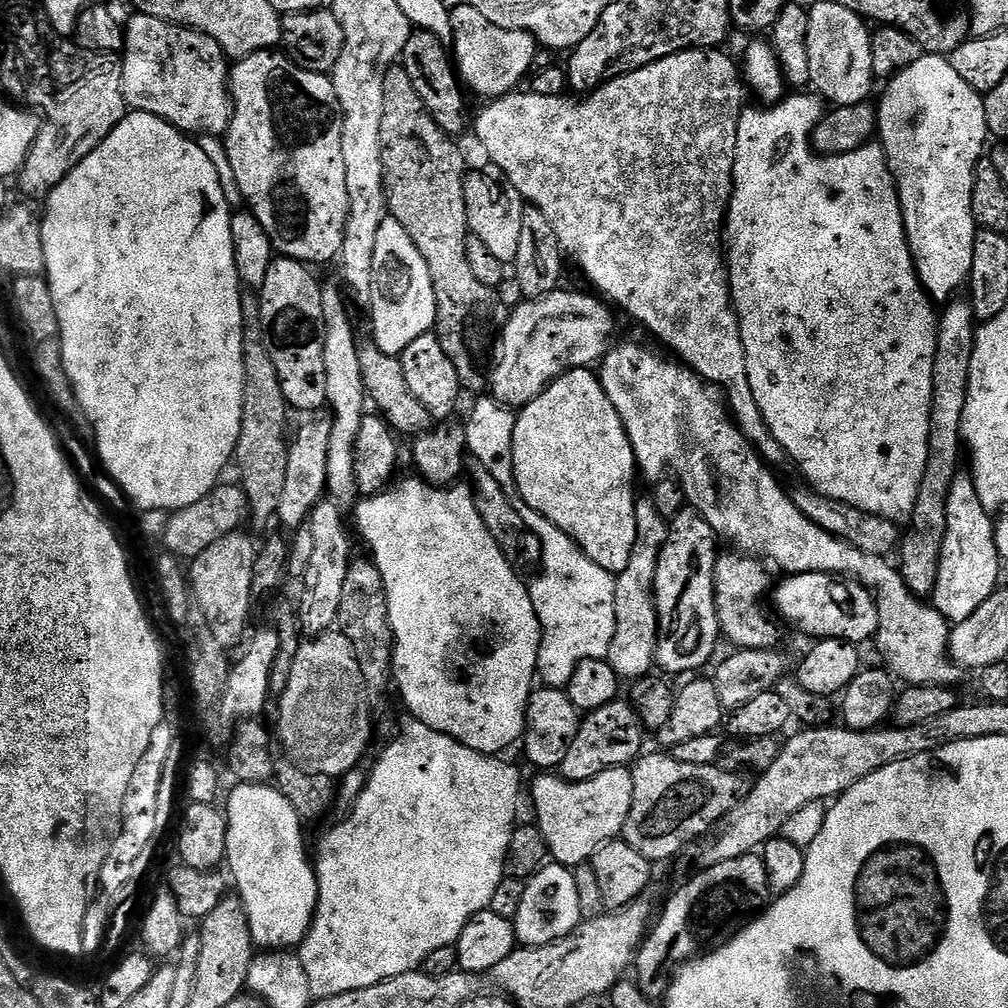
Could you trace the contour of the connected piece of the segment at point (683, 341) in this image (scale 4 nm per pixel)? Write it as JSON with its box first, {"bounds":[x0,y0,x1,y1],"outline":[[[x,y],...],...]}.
{"bounds":[474,48,786,466],"outline":[[[691,48],[685,52],[679,52],[678,54],[670,54],[666,58],[662,58],[658,62],[650,62],[650,66],[642,66],[638,70],[628,72],[624,76],[619,76],[613,80],[608,81],[606,84],[600,85],[599,88],[594,92],[587,93],[583,98],[572,98],[576,100],[568,100],[567,95],[562,96],[543,96],[537,92],[531,90],[525,91],[526,94],[523,96],[520,90],[513,91],[507,96],[498,96],[487,101],[488,104],[484,109],[481,110],[477,116],[474,116],[474,124],[476,120],[476,136],[480,139],[482,147],[488,151],[487,159],[491,163],[497,164],[498,167],[504,171],[506,178],[510,178],[510,182],[514,186],[514,190],[518,190],[518,194],[522,194],[522,198],[531,207],[542,210],[542,214],[546,214],[546,218],[550,221],[550,226],[554,226],[554,234],[558,238],[561,249],[565,257],[574,259],[580,263],[580,268],[584,271],[584,276],[593,284],[595,291],[599,293],[605,301],[611,302],[617,309],[621,308],[624,312],[629,312],[634,319],[640,324],[645,324],[666,347],[669,348],[672,353],[675,354],[687,367],[691,368],[701,380],[717,387],[720,389],[725,401],[726,407],[733,420],[736,421],[736,426],[739,428],[741,434],[743,434],[749,444],[760,453],[761,457],[769,465],[777,466],[776,464],[785,463],[786,453],[784,447],[778,442],[778,438],[774,438],[774,434],[770,434],[770,426],[766,426],[766,418],[762,418],[762,410],[758,410],[758,401],[754,398],[754,390],[750,390],[750,378],[748,377],[748,371],[746,370],[746,350],[744,349],[744,343],[742,342],[742,334],[740,333],[740,323],[736,317],[736,309],[732,307],[732,287],[728,284],[728,262],[726,259],[726,217],[728,214],[728,203],[732,201],[732,175],[734,174],[734,162],[736,161],[736,147],[738,146],[738,122],[740,121],[740,114],[746,107],[746,101],[744,101],[744,92],[746,93],[746,84],[742,79],[741,69],[731,60],[730,57],[724,53],[724,50],[720,48]]]}

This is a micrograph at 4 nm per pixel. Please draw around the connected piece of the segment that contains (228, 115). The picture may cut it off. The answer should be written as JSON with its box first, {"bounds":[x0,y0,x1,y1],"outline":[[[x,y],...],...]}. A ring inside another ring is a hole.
{"bounds":[122,14,232,137],"outline":[[[134,14],[129,18],[124,28],[124,51],[122,53],[122,63],[124,65],[124,85],[122,86],[122,94],[124,100],[128,103],[129,109],[137,112],[145,112],[146,114],[154,114],[158,118],[162,118],[167,124],[174,125],[185,134],[195,134],[197,137],[204,135],[212,135],[223,137],[229,126],[232,124],[232,93],[230,91],[230,60],[224,55],[224,52],[218,46],[218,42],[214,42],[214,38],[204,36],[201,32],[195,32],[192,28],[183,28],[177,24],[170,22],[162,22],[162,18],[154,18],[143,14]]]}

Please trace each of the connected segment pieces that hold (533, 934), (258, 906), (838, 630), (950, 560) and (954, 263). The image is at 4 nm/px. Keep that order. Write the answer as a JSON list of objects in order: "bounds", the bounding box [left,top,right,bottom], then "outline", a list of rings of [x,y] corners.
[{"bounds":[513,862,582,948],"outline":[[[549,862],[525,883],[522,906],[518,906],[518,914],[513,920],[516,939],[523,947],[537,948],[553,944],[555,940],[565,940],[582,923],[580,888],[572,875],[573,869]]]},{"bounds":[226,784,318,950],"outline":[[[236,784],[233,789],[226,807],[226,868],[243,904],[253,945],[260,950],[295,949],[312,929],[318,902],[316,869],[304,849],[300,815],[272,784]]]},{"bounds":[774,572,880,646],"outline":[[[798,572],[779,584],[780,581],[774,588],[779,619],[789,620],[798,631],[811,638],[847,640],[860,646],[863,640],[871,641],[880,629],[876,599],[855,578],[841,578],[827,572]]]},{"bounds":[930,470,1001,625],"outline":[[[964,470],[957,471],[946,498],[946,538],[942,542],[938,582],[930,597],[932,607],[939,610],[949,625],[966,622],[1001,583],[1000,567],[993,513],[982,506],[971,475]]]},{"bounds":[878,53,990,302],"outline":[[[932,53],[920,55],[914,66],[906,66],[887,81],[884,97],[878,101],[878,143],[896,180],[898,198],[912,261],[925,294],[933,302],[947,302],[960,287],[969,283],[974,262],[976,219],[972,213],[972,191],[976,164],[985,155],[984,143],[990,140],[984,96],[954,70],[951,59]]]}]

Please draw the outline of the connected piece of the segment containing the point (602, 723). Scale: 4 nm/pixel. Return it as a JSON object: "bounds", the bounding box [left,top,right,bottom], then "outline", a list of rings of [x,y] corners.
{"bounds":[558,698,646,784],"outline":[[[618,698],[598,710],[587,713],[581,719],[578,734],[574,734],[574,742],[570,742],[566,758],[562,758],[558,775],[561,780],[577,784],[590,778],[598,778],[598,774],[611,768],[631,765],[639,760],[645,751],[644,736],[646,737],[646,729],[636,709],[627,699]]]}

